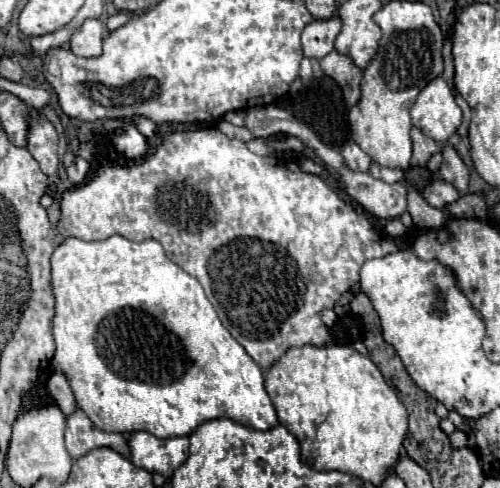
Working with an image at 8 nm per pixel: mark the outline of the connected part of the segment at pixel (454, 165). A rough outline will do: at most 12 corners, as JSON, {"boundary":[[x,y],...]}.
{"boundary":[[452,146],[442,148],[438,176],[468,194],[468,168]]}

